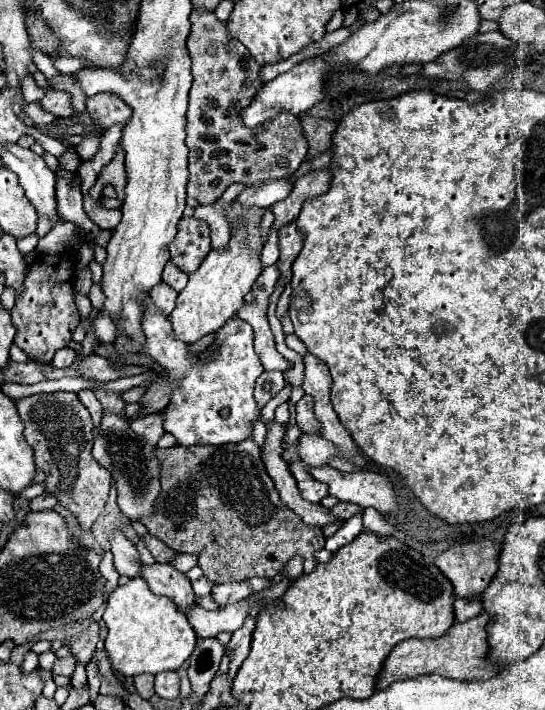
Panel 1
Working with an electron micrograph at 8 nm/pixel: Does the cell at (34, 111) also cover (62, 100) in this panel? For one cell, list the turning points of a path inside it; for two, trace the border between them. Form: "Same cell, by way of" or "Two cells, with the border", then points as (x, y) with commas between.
Two cells, with the border (38, 102), (45, 110), (47, 110), (47, 112), (52, 112), (55, 116), (58, 116), (59, 121)

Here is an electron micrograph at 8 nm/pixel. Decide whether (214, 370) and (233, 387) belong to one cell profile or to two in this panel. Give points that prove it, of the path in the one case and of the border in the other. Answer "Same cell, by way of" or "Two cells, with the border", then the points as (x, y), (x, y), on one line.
Same cell, by way of (233, 383)

